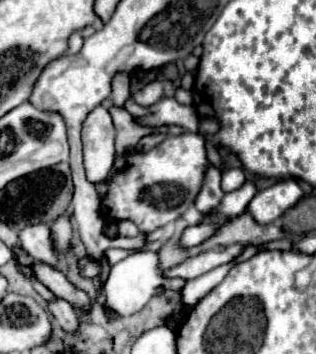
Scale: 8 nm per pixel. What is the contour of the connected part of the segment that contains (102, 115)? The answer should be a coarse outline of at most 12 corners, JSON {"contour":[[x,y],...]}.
{"contour":[[97,106],[81,130],[85,176],[97,184],[109,176],[115,128]]}

